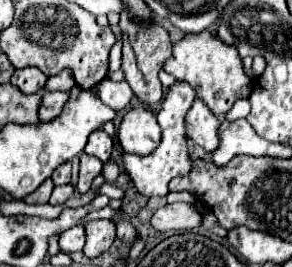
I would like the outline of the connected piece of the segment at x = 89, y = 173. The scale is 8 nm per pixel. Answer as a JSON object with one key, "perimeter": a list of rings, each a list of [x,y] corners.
{"perimeter":[[[80,154],[80,174],[78,174],[78,184],[76,184],[76,190],[80,194],[88,192],[94,178],[102,172],[102,162],[94,156],[88,156],[88,154]]]}

